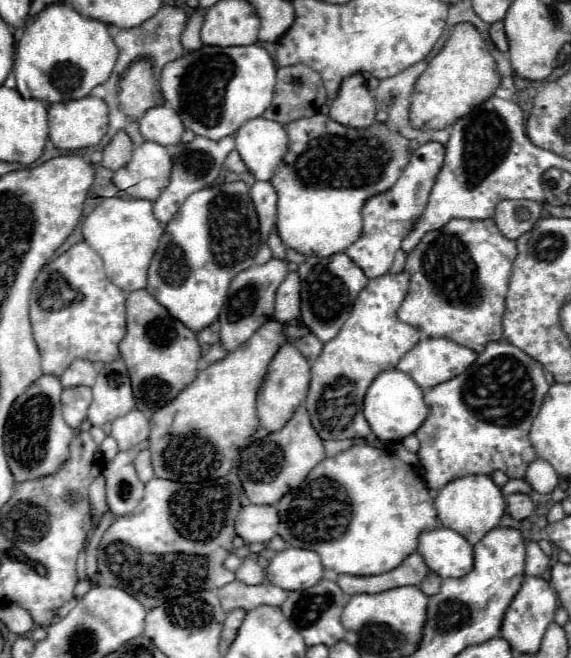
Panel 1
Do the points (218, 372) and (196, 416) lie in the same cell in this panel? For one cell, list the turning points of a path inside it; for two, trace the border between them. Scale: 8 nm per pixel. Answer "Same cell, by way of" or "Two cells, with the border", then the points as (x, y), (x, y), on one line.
Same cell, by way of (210, 396)

